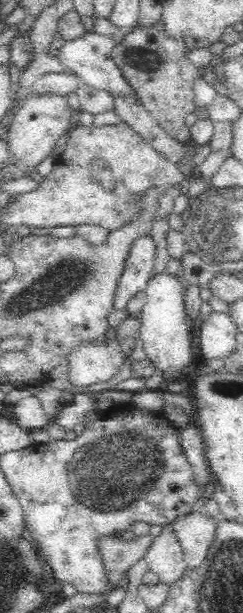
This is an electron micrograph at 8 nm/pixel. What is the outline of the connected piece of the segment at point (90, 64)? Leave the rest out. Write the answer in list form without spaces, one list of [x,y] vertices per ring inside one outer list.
[[[86,32],[82,38],[76,38],[76,40],[66,43],[58,60],[64,66],[70,67],[81,78],[81,82],[105,90],[115,98],[127,98],[129,102],[137,102],[137,106],[140,106],[141,100],[134,87],[126,81],[122,69],[111,58],[112,52],[115,52],[120,44],[122,44],[121,37],[109,37],[96,32]]]

